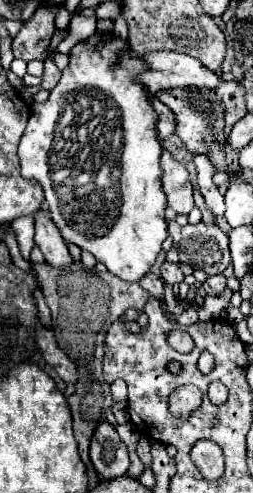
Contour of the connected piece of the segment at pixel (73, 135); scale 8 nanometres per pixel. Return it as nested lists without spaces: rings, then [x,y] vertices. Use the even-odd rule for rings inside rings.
[[[99,33],[91,35],[85,45],[73,47],[69,67],[63,69],[61,81],[51,89],[49,99],[33,105],[33,115],[29,117],[19,145],[19,159],[23,177],[41,183],[51,219],[61,229],[63,239],[93,253],[95,259],[103,261],[113,275],[133,283],[149,273],[161,253],[161,243],[167,237],[163,215],[167,199],[159,181],[159,157],[163,149],[155,131],[155,113],[147,99],[147,91],[133,81],[135,71],[139,71],[143,63],[129,55],[125,55],[119,65],[111,63],[111,55],[125,49],[127,41]],[[111,97],[121,113],[111,113]]]

